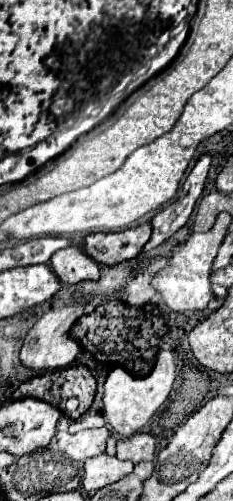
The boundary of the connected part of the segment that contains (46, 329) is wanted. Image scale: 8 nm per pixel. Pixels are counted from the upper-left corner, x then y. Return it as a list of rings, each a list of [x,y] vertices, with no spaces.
[[[73,304],[73,306],[65,306],[61,310],[53,310],[53,312],[43,314],[35,322],[35,326],[29,330],[29,334],[25,336],[25,342],[23,342],[23,348],[21,348],[21,354],[19,354],[21,366],[31,368],[37,374],[51,372],[53,368],[65,368],[65,366],[69,366],[75,360],[75,356],[79,354],[79,350],[81,350],[81,346],[69,336],[69,328],[73,326],[73,322],[83,312],[85,312],[83,304]]]

